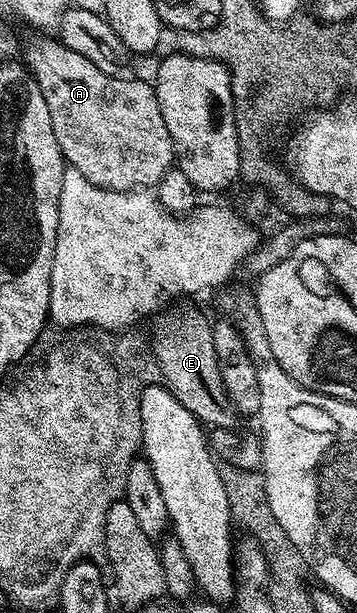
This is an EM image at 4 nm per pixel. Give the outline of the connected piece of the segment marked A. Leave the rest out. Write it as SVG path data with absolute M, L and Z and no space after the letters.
M37 35L36 41L26 47L26 65L42 89L42 97L46 97L50 125L54 125L54 137L58 137L65 164L111 191L155 188L174 167L170 129L162 118L155 86L137 77L110 77L59 38Z

